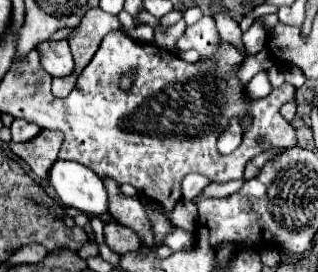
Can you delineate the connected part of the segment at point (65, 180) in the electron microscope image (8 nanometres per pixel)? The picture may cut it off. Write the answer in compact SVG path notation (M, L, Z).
M56 159L48 171L48 183L66 207L80 209L82 213L106 213L108 209L102 179L86 165Z

